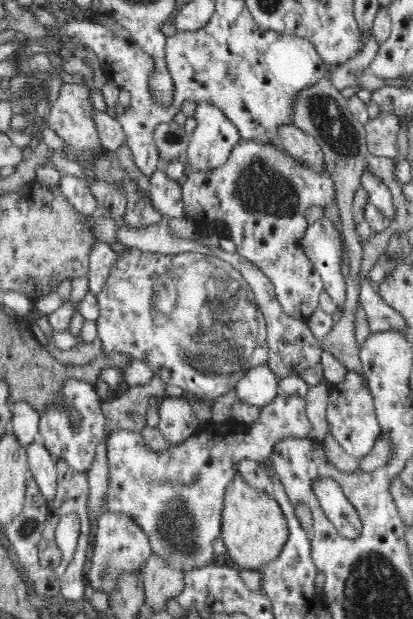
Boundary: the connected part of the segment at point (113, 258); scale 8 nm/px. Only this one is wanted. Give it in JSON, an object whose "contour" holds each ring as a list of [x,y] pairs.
{"contour":[[[99,241],[91,248],[89,256],[89,292],[97,296],[100,294],[102,287],[106,284],[106,279],[110,274],[112,266],[117,263],[117,260],[123,255],[116,253],[110,245]]]}

